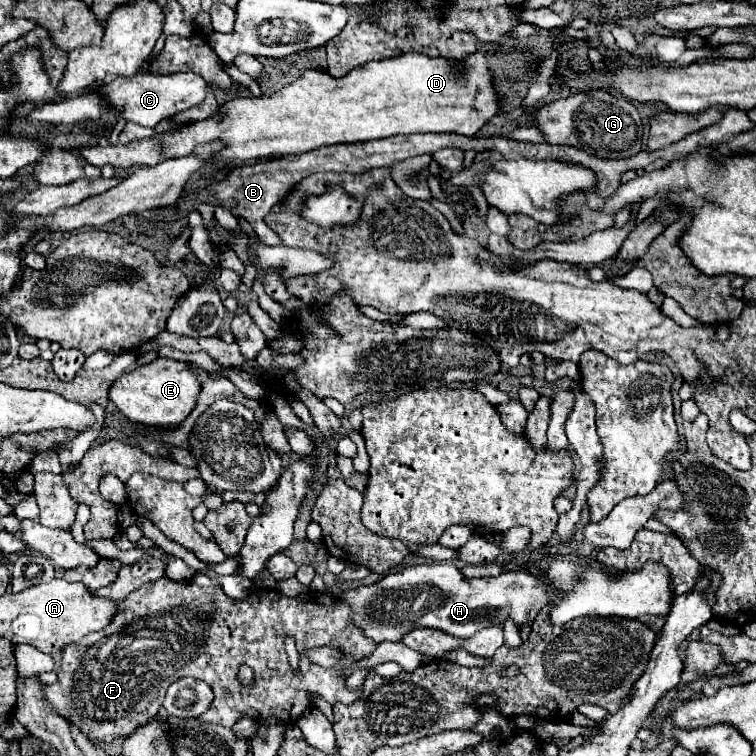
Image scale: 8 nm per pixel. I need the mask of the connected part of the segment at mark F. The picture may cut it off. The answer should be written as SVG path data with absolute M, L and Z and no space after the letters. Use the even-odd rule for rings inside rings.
M161 577L161 579L157 579L157 581L145 583L141 589L133 591L125 601L119 603L119 605L121 605L121 613L117 613L117 615L113 617L113 621L109 623L109 627L105 627L105 629L101 629L101 631L97 631L97 633L89 633L89 635L85 635L77 645L67 645L67 647L63 649L63 663L61 663L61 671L57 673L59 679L57 679L57 683L53 683L53 685L45 685L45 695L47 695L49 703L61 713L61 717L65 717L69 723L75 723L77 727L81 727L81 731L83 731L91 741L97 741L97 743L99 743L99 741L111 743L113 739L125 739L125 737L131 735L141 723L145 723L147 719L155 717L157 711L159 711L159 707L161 707L161 701L163 701L163 697L165 697L165 689L169 687L169 683L173 683L173 679L177 679L177 677L181 677L181 675L183 675L183 677L197 677L197 679L201 679L201 681L205 681L205 683L211 685L215 699L213 699L213 703L211 703L207 715L203 715L203 721L205 721L205 723L217 723L217 725L223 725L223 727L231 727L231 725L233 725L235 721L239 721L241 717L251 717L251 719L255 719L255 721L263 721L263 719L267 719L267 717L277 717L277 721L283 721L285 725L291 725L291 723L295 723L307 709L313 707L313 699L315 699L315 697L323 697L329 705L333 705L333 703L345 703L345 705L355 703L355 701L361 697L363 689L357 689L357 691L347 689L347 687L345 687L345 679L343 679L343 671L349 669L355 661L361 661L363 657L369 657L369 655L375 651L377 645L375 645L371 639L365 639L365 635L361 635L361 629L355 627L355 623L349 619L349 615L351 615L349 603L345 603L343 599L333 597L333 595L329 595L329 593L317 593L317 597L313 597L310 593L303 593L297 597L287 597L283 595L280 597L263 597L263 595L259 595L259 593L261 593L261 591L253 591L247 599L235 601L235 599L227 597L227 595L221 591L221 587L199 587L199 585L187 583L187 581L177 583L177 581L171 581L169 577ZM287 637L293 637L293 639L295 639L295 645L297 645L297 651L299 651L299 653L303 653L303 651L307 651L307 649L313 649L313 647L323 647L323 645L327 645L327 647L337 647L339 651L345 651L345 663L339 663L337 667L325 669L325 667L317 667L317 665L309 663L309 659L305 659L305 655L299 655L299 667L297 667L297 671L295 671L295 669L289 665L289 659L287 659L287 653L285 653L285 639L287 639ZM241 663L243 663L243 665L249 665L249 667L253 669L253 673L255 673L253 685L243 685L243 683L237 679L237 673L239 673Z

